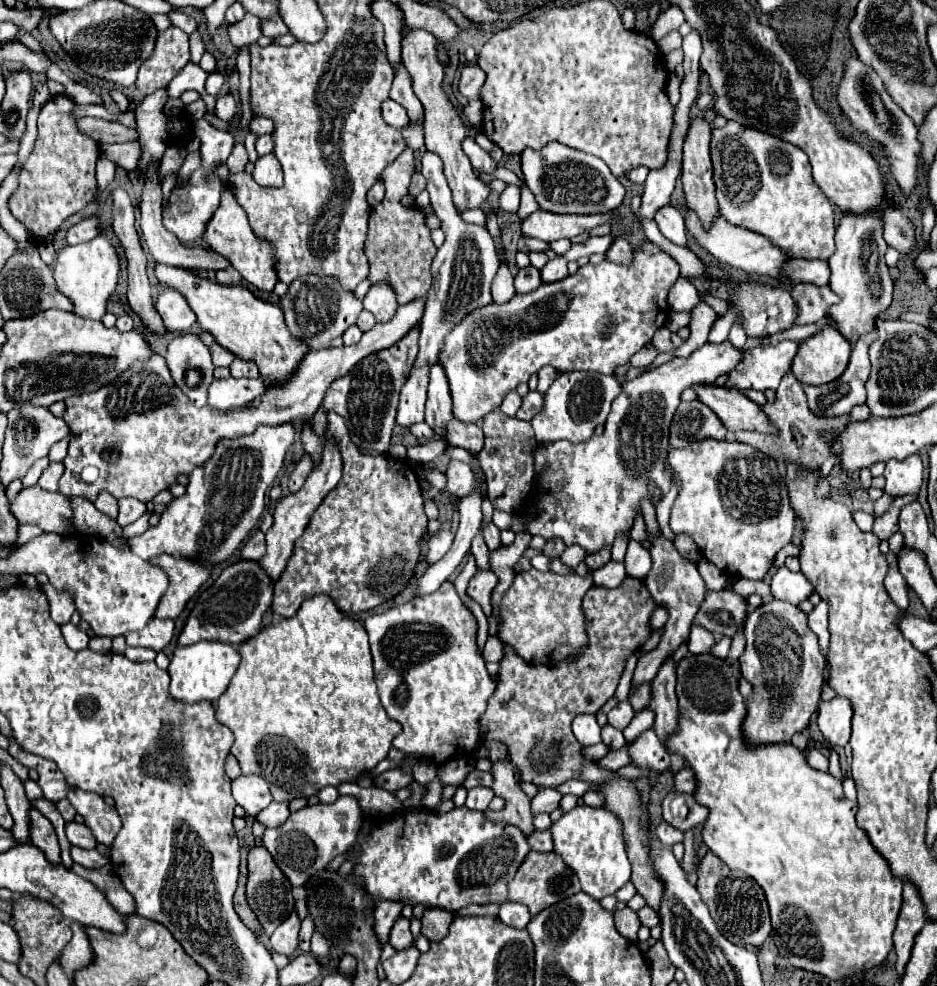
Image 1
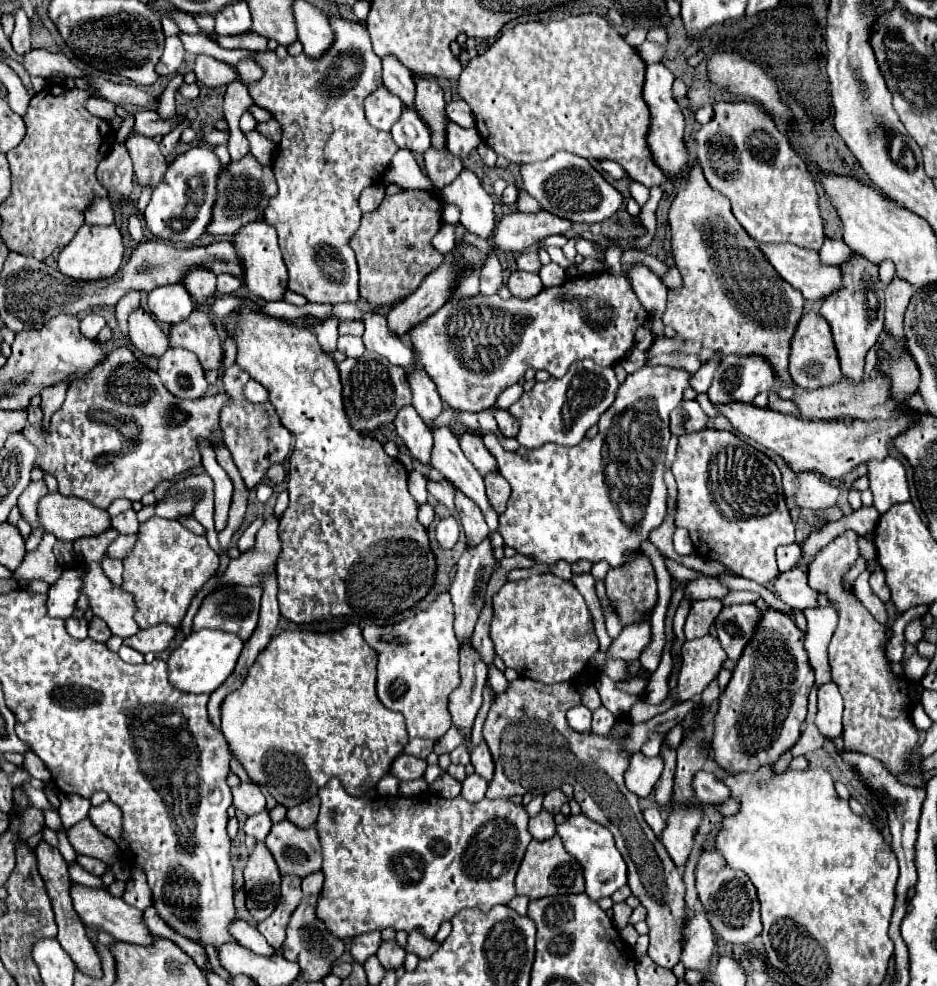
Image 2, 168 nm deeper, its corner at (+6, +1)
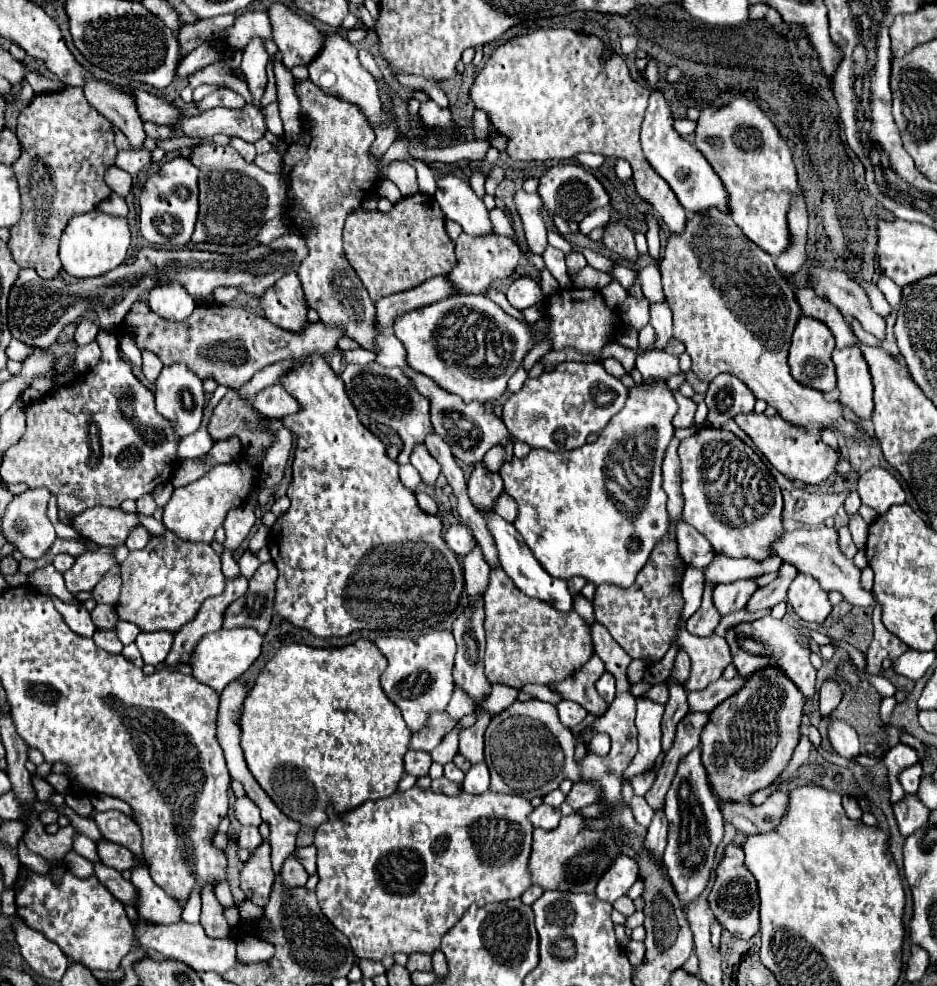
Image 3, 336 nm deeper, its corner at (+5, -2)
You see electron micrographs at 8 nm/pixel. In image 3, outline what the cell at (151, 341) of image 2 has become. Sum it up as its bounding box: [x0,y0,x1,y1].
[142,350,164,382]

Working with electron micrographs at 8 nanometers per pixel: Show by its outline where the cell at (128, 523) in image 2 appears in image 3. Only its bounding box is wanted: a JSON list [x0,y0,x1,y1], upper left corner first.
[126,526,150,550]

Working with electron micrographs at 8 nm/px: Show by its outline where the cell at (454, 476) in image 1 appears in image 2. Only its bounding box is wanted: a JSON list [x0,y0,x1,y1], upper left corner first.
[455,491,491,547]

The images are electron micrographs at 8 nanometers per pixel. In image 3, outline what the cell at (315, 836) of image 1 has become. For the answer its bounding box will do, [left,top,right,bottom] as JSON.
[292,846,316,874]

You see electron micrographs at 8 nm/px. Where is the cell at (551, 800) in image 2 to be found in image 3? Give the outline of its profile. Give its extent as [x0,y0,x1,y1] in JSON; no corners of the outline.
[566,782,598,810]

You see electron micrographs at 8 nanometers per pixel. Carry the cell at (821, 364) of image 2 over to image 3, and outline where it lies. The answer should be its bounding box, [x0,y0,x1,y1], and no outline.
[788,316,836,392]

